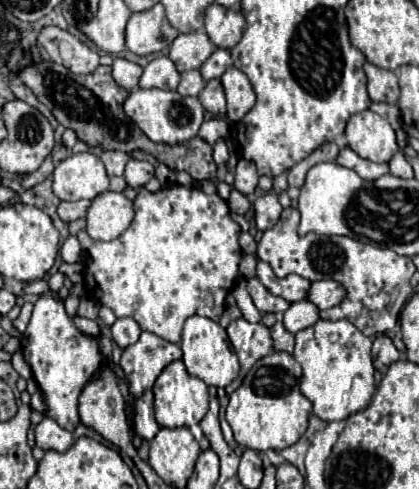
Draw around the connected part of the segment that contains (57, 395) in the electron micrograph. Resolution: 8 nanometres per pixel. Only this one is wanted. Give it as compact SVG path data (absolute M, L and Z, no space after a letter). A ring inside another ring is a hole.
M41 296L33 306L29 326L21 336L21 352L27 364L31 366L33 378L45 398L45 416L53 418L63 428L75 428L79 424L79 392L83 390L83 384L91 380L91 372L95 372L99 364L105 364L97 338L85 336L75 328L73 320L67 316L63 308L61 298Z

